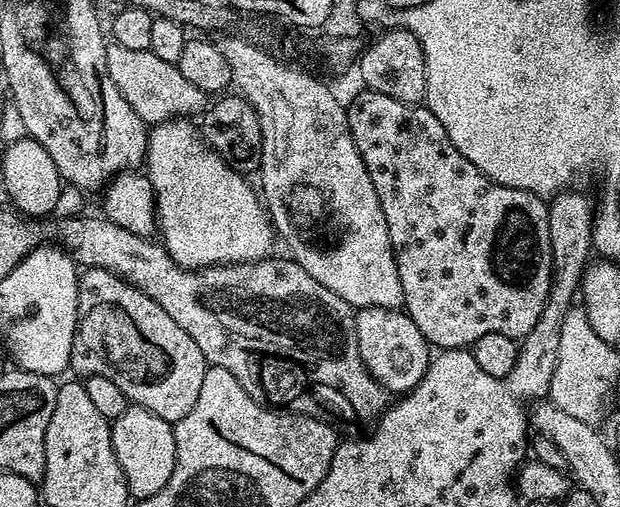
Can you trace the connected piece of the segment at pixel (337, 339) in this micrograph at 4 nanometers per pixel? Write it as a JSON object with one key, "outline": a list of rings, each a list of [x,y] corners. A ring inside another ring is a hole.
{"outline":[[[68,217],[60,225],[60,241],[65,253],[72,256],[80,267],[105,269],[115,277],[133,285],[138,291],[150,295],[178,327],[188,330],[190,339],[198,343],[209,365],[221,365],[226,371],[238,374],[238,355],[243,350],[261,353],[263,357],[283,355],[303,361],[309,367],[309,376],[314,383],[314,392],[321,400],[334,406],[333,418],[341,417],[352,425],[368,425],[379,421],[390,404],[388,390],[382,388],[362,363],[358,351],[356,313],[334,291],[322,287],[299,263],[287,256],[269,255],[262,261],[243,261],[237,265],[209,265],[207,269],[186,270],[163,247],[163,244],[118,227],[114,222],[97,217]]]}

